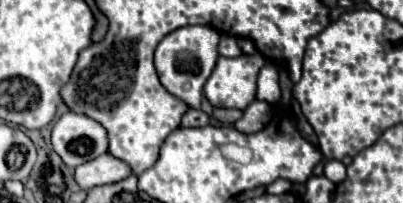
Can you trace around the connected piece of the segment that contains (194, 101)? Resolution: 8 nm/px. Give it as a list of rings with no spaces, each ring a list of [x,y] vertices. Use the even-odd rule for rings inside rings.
[[[182,26],[166,34],[154,52],[154,66],[158,72],[160,84],[172,96],[186,102],[190,108],[198,110],[202,104],[204,84],[218,60],[218,38],[220,34],[210,26]]]

